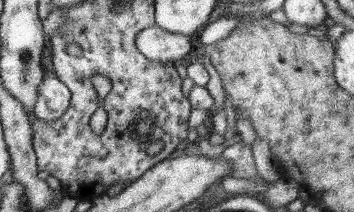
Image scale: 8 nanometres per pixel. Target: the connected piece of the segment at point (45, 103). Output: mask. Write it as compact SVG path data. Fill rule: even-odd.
M45 70L45 73L43 83L38 87L34 115L39 120L55 122L67 112L72 93L53 71Z

